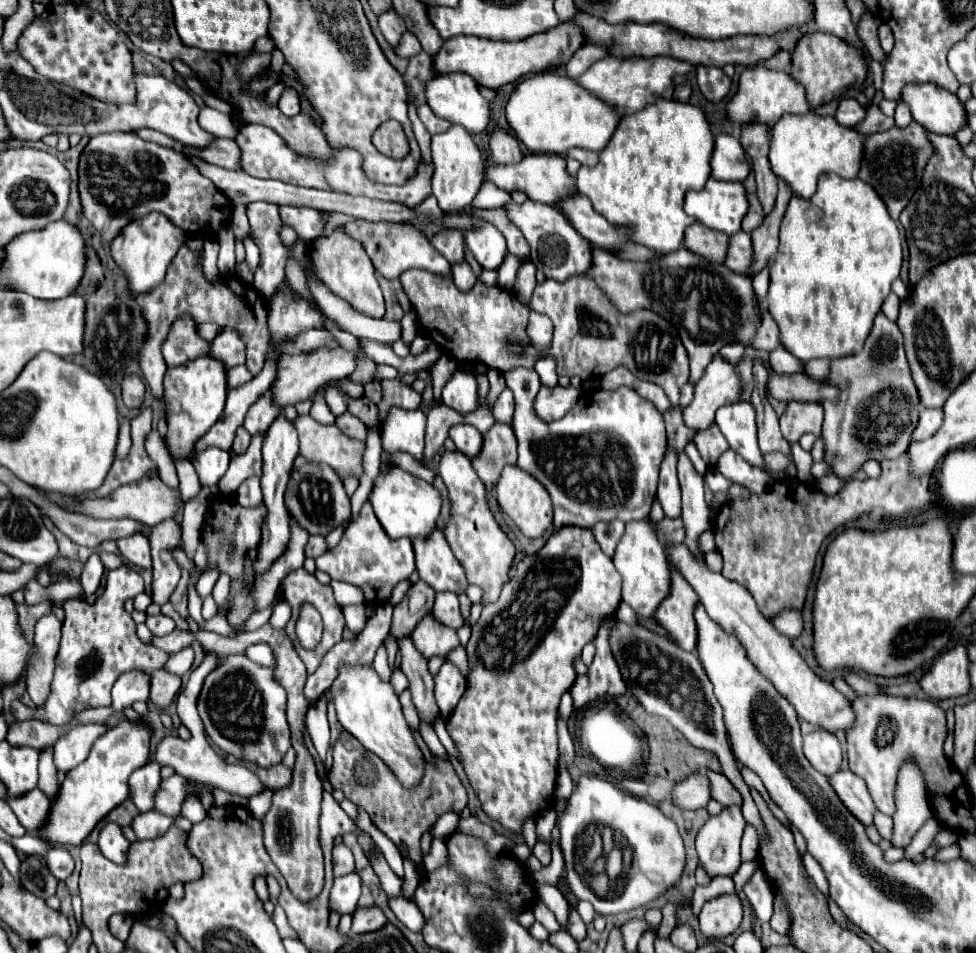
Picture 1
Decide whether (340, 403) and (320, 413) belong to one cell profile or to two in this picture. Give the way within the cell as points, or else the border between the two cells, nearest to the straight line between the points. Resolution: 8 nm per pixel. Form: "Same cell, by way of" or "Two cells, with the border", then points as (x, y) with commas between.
Two cells, with the border (323, 390), (323, 395), (325, 396), (326, 404), (328, 405), (328, 408), (332, 411), (332, 414), (334, 414), (335, 417)

